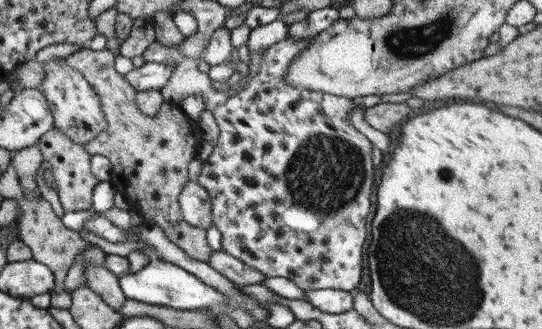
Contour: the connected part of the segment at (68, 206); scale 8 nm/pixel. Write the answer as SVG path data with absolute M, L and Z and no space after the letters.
M52 128L37 142L42 152L42 162L50 163L50 174L58 191L59 200L65 211L88 210L93 206L94 188L100 184L91 172L91 155L82 145L66 138L66 133L58 128Z

